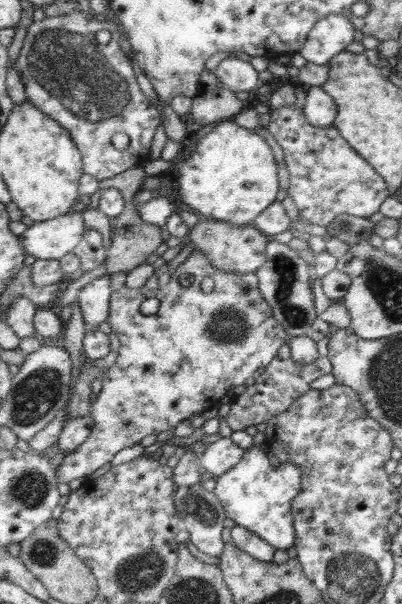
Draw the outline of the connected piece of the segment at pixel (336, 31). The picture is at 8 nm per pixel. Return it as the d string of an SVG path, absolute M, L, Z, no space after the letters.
M343 16L321 18L309 32L300 54L314 64L327 65L333 56L348 50L355 38L354 25Z

